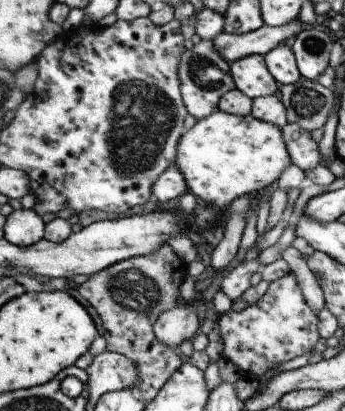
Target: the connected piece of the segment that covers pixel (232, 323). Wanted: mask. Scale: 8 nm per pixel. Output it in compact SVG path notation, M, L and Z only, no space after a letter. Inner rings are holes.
M293 272L273 282L268 293L258 302L247 307L241 312L229 311L220 314L219 321L222 329L222 338L225 345L223 357L236 362L242 373L247 377L257 378L261 381L272 368L281 365L285 361L292 361L296 357L302 357L316 349L320 343L320 317L318 313L308 305L304 291L298 283L298 277Z

